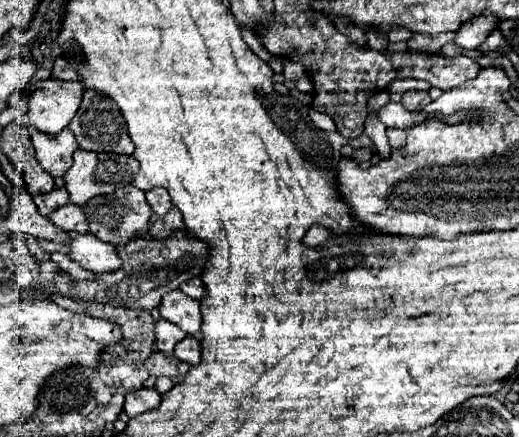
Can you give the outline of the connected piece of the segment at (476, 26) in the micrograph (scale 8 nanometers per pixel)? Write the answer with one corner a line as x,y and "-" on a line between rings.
474,16
460,26
454,42
466,50
474,50
488,38
492,30
498,28
498,24
500,20
496,20
496,16

